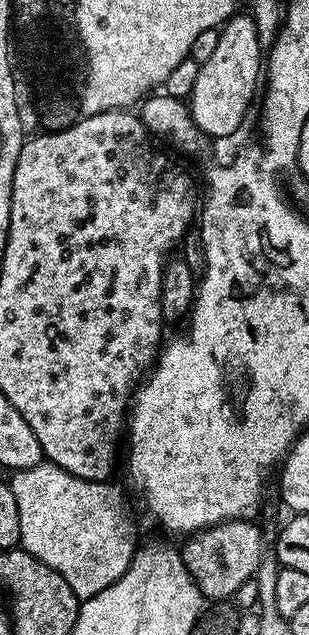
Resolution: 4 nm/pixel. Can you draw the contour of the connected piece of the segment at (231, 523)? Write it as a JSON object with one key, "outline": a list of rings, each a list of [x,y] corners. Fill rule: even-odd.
{"outline":[[[253,519],[225,520],[222,524],[213,524],[193,533],[180,555],[184,566],[194,577],[203,597],[210,602],[226,602],[238,593],[240,586],[255,579],[258,567],[264,555],[262,532],[254,525]]]}

